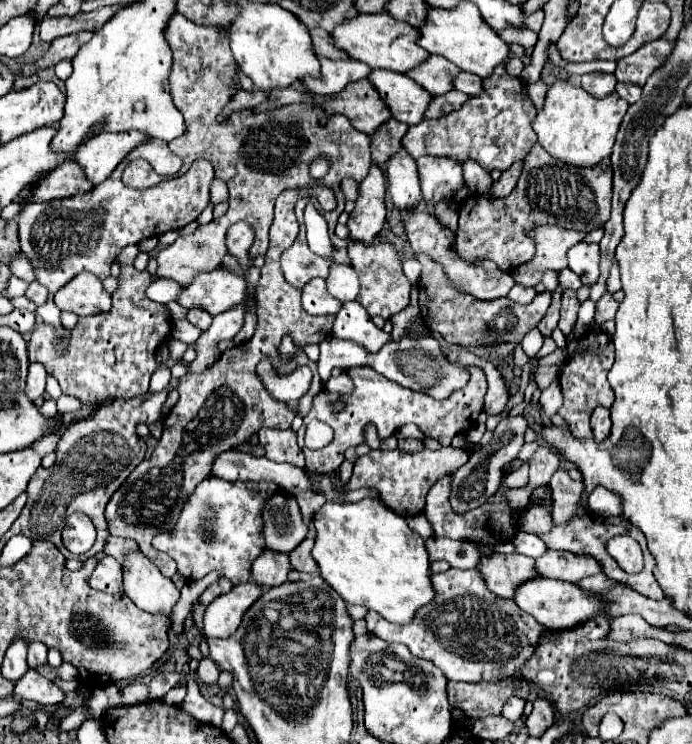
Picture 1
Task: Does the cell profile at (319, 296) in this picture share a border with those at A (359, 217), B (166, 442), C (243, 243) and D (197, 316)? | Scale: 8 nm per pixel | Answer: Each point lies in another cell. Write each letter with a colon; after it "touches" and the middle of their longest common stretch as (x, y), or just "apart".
A: apart
B: touches (310, 312)
C: apart
D: apart

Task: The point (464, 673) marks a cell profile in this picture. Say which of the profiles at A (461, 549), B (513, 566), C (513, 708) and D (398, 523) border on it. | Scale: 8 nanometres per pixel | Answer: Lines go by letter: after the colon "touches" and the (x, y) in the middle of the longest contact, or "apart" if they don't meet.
A: touches (463, 567)
B: touches (489, 588)
C: apart
D: touches (417, 609)

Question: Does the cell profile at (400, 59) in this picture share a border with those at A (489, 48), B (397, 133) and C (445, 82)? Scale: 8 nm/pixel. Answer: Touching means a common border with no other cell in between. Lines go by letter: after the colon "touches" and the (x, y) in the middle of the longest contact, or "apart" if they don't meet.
A: touches (420, 44)
B: apart
C: touches (419, 64)

